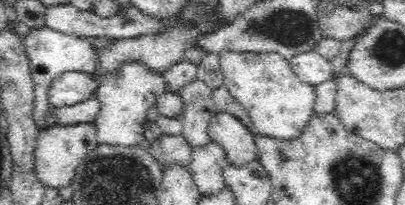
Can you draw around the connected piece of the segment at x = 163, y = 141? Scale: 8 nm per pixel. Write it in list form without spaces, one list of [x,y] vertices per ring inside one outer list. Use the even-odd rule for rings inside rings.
[[[181,133],[178,135],[166,135],[148,147],[153,152],[154,157],[161,165],[170,164],[171,160],[186,166],[191,165],[191,153],[193,147],[191,143]]]

